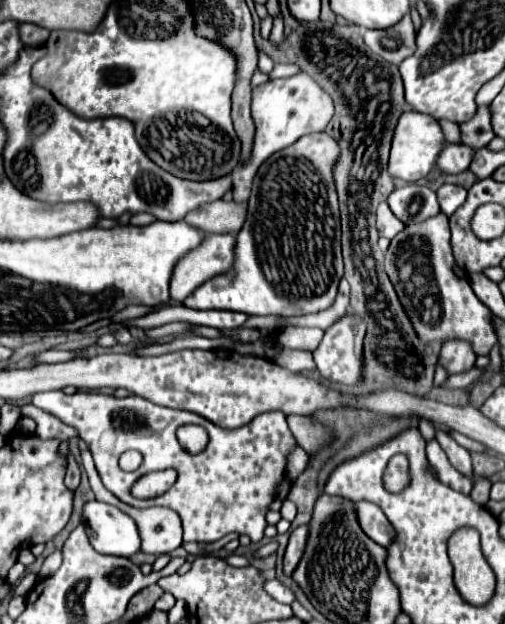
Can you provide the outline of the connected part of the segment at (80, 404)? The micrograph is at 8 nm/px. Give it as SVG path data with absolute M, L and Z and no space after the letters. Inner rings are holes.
M50 390L32 394L30 402L78 430L78 436L88 444L94 456L104 486L114 496L138 508L166 506L174 510L182 518L184 542L216 542L230 532L248 534L252 542L262 540L266 528L264 516L274 500L276 486L284 476L286 456L296 444L286 424L286 414L278 410L264 412L238 430L222 430L198 414L162 408L136 394L120 400L98 392L76 392L68 396L60 390ZM182 424L198 424L206 428L210 440L202 452L190 454L182 448L176 438L176 428ZM126 450L138 450L144 456L140 468L134 472L124 472L118 466L118 458ZM166 468L178 470L178 478L168 492L148 500L132 496L130 488L142 474Z

